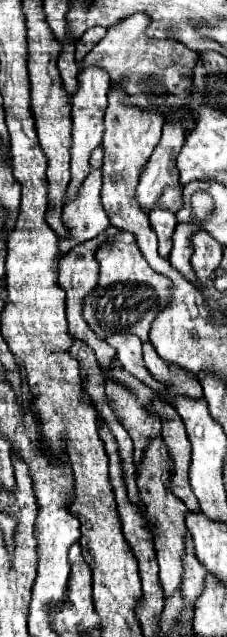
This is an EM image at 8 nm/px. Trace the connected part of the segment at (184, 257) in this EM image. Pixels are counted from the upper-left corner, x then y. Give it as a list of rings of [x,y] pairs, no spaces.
[[[178,223],[176,231],[174,231],[174,247],[170,253],[170,263],[174,269],[178,269],[188,281],[192,281],[194,285],[198,285],[192,265],[190,265],[190,237],[194,235],[194,229],[202,229],[200,225],[190,225],[190,223]]]

